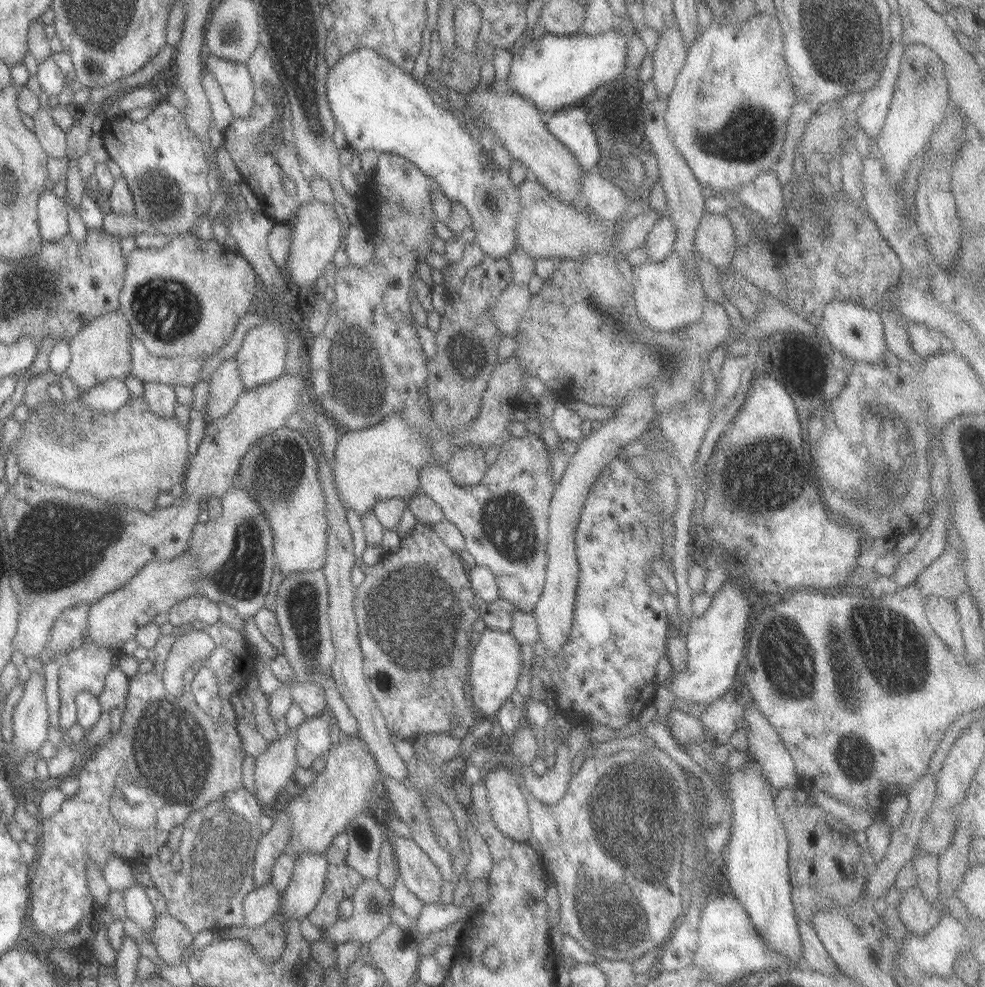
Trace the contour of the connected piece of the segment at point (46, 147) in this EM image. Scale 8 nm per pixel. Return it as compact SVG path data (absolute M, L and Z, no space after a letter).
M38 106L37 111L33 113L33 127L30 130L39 141L40 147L48 158L61 159L66 156L66 134L55 124L55 121L51 119L49 106L46 109Z

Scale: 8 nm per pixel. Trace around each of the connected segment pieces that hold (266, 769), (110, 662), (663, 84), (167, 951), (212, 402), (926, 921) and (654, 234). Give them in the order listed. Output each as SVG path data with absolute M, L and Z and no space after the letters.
M288 729L283 737L278 737L267 745L264 752L254 757L253 768L253 792L254 799L262 810L273 807L276 803L277 795L285 790L293 789L293 774L298 771L297 760L295 756L294 730Z
M87 641L80 646L73 646L65 656L65 663L61 665L58 672L58 729L65 736L69 728L76 722L76 704L74 703L75 695L78 692L85 691L93 696L97 696L103 688L104 678L107 671L116 664L115 651L105 649L105 647L97 647L95 643Z
M665 27L655 44L652 54L653 74L651 81L657 99L667 99L674 86L677 73L683 67L687 47L674 27Z
M166 913L154 916L150 943L153 945L157 958L168 967L184 963L183 955L192 943L193 935L171 915Z
M234 357L218 364L207 382L208 395L204 408L206 422L225 416L244 391Z
M917 886L908 888L897 904L899 920L911 936L923 936L927 930L933 928L941 912L931 906L920 893Z
M663 215L653 223L639 255L647 261L663 262L663 259L667 258L673 250L673 243L673 225L670 223L669 217Z

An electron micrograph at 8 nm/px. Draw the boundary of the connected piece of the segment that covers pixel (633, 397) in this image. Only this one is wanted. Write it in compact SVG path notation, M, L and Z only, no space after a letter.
M643 387L636 388L632 393L629 393L616 407L610 418L601 422L601 426L597 430L591 430L588 435L585 435L582 440L577 443L575 452L566 459L567 464L565 470L561 475L558 483L555 484L551 502L548 506L548 520L547 520L547 556L546 572L543 584L543 589L539 600L534 604L530 610L536 622L536 629L538 630L538 639L543 644L545 654L547 656L557 656L559 648L563 646L563 642L567 640L567 633L570 629L572 619L572 606L576 594L576 584L578 580L578 563L574 554L574 538L575 527L577 527L577 520L580 519L581 508L585 501L585 496L597 478L597 475L605 468L622 450L627 443L637 443L640 436L647 432L648 425L656 416L656 412L652 407L652 396L649 391Z

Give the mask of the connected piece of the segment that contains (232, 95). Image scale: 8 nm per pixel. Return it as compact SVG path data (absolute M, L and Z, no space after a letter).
M208 55L202 70L217 81L232 118L237 120L251 115L254 87L245 65Z

